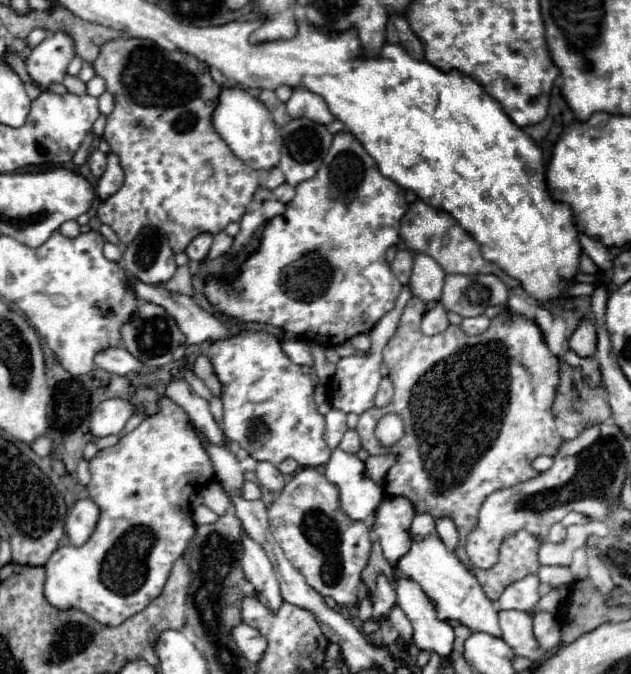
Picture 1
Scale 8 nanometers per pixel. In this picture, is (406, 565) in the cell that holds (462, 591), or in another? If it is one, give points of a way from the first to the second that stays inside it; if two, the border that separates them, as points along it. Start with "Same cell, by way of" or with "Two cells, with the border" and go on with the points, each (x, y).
Same cell, by way of (454, 589)

